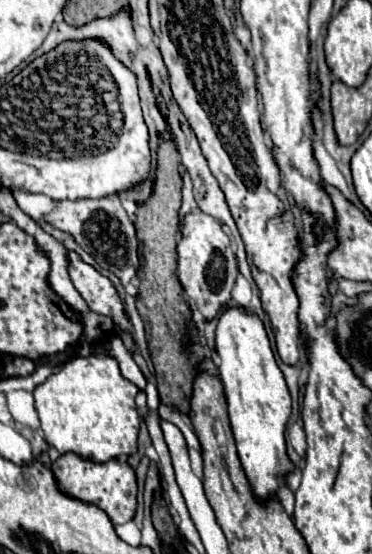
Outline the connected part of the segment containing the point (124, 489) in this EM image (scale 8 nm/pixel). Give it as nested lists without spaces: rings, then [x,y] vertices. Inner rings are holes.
[[[64,453],[52,463],[52,473],[54,473],[60,489],[66,495],[98,505],[100,509],[104,509],[108,513],[108,517],[114,525],[126,523],[134,517],[138,483],[136,483],[136,473],[128,463],[122,463],[118,459],[112,459],[108,463],[92,463],[74,453]]]

